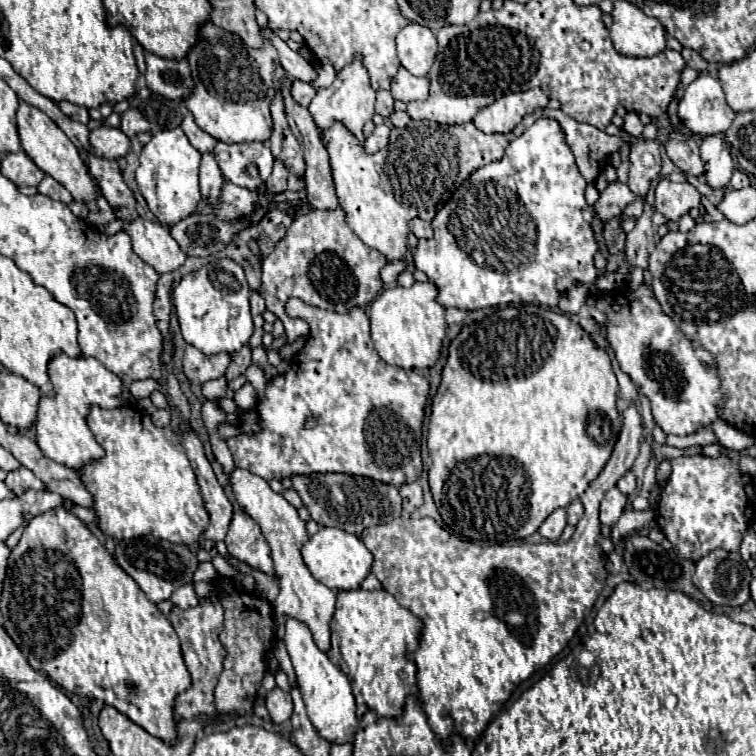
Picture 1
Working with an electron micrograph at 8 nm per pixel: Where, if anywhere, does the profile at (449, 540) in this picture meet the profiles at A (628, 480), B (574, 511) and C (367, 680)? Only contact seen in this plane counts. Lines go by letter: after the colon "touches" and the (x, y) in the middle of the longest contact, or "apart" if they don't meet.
A: touches (621, 476)
B: touches (583, 512)
C: touches (417, 638)

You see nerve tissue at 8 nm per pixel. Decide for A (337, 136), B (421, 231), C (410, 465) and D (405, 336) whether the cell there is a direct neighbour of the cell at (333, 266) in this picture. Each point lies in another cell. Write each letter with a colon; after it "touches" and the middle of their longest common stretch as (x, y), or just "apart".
A: touches (359, 237)
B: apart
C: touches (317, 307)
D: touches (375, 297)

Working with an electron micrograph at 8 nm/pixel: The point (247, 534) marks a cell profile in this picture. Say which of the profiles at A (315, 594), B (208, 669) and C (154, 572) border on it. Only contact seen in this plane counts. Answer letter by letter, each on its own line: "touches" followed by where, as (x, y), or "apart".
A: touches (263, 537)
B: apart
C: apart

